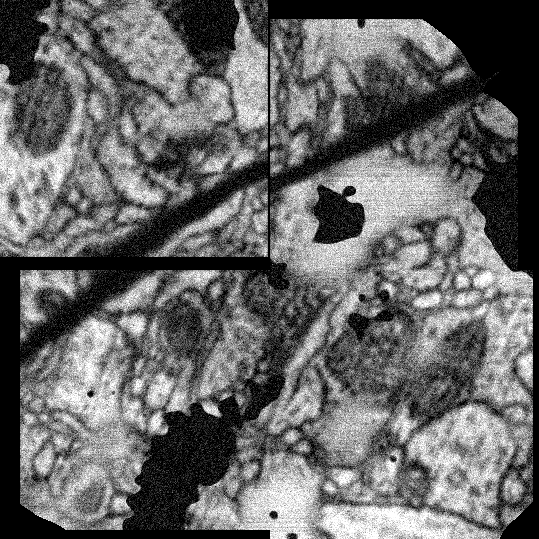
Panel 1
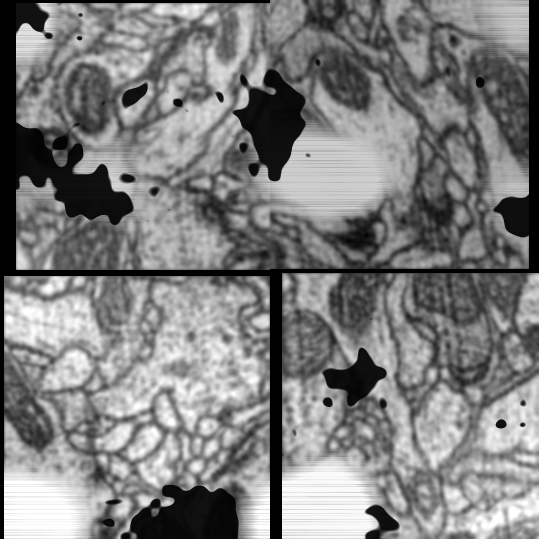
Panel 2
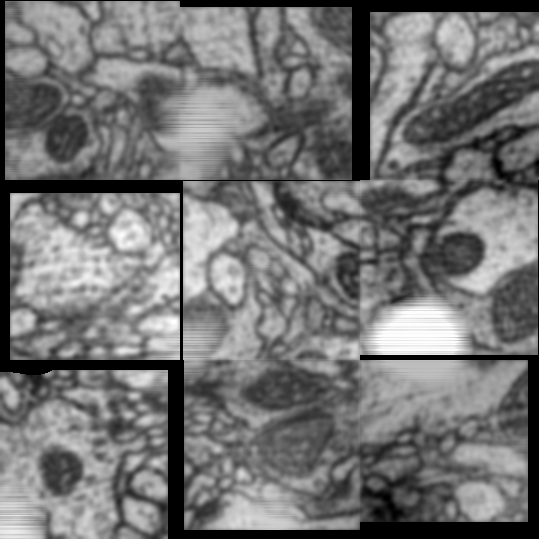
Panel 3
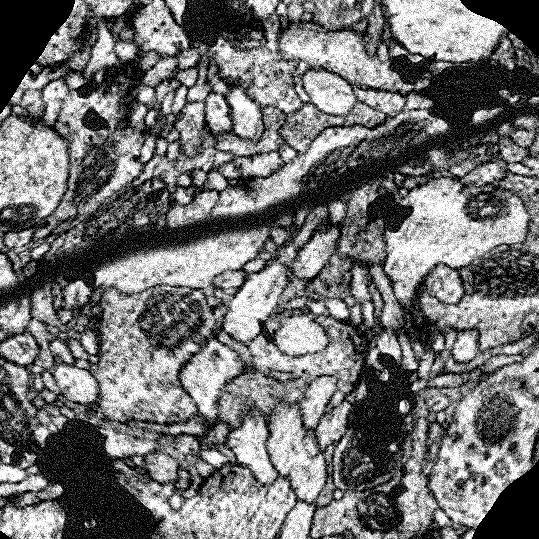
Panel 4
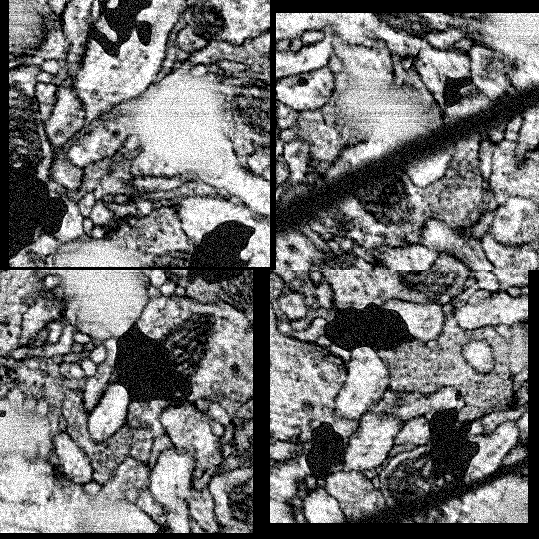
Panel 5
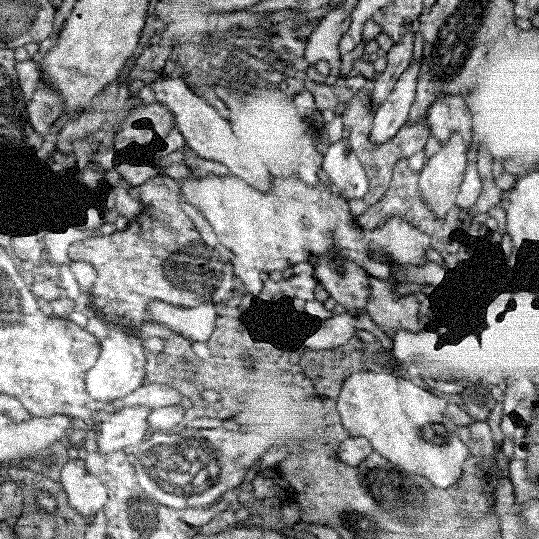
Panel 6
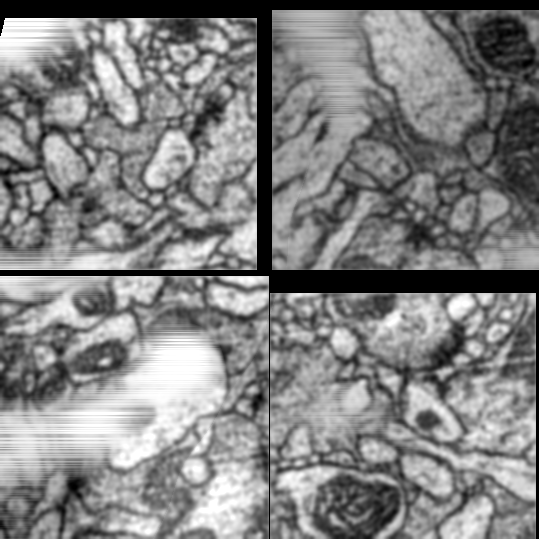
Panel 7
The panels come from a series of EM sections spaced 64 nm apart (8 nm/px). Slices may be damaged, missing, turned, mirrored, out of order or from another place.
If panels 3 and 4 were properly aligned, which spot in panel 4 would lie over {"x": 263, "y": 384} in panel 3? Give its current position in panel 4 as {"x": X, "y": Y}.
{"x": 104, "y": 139}

